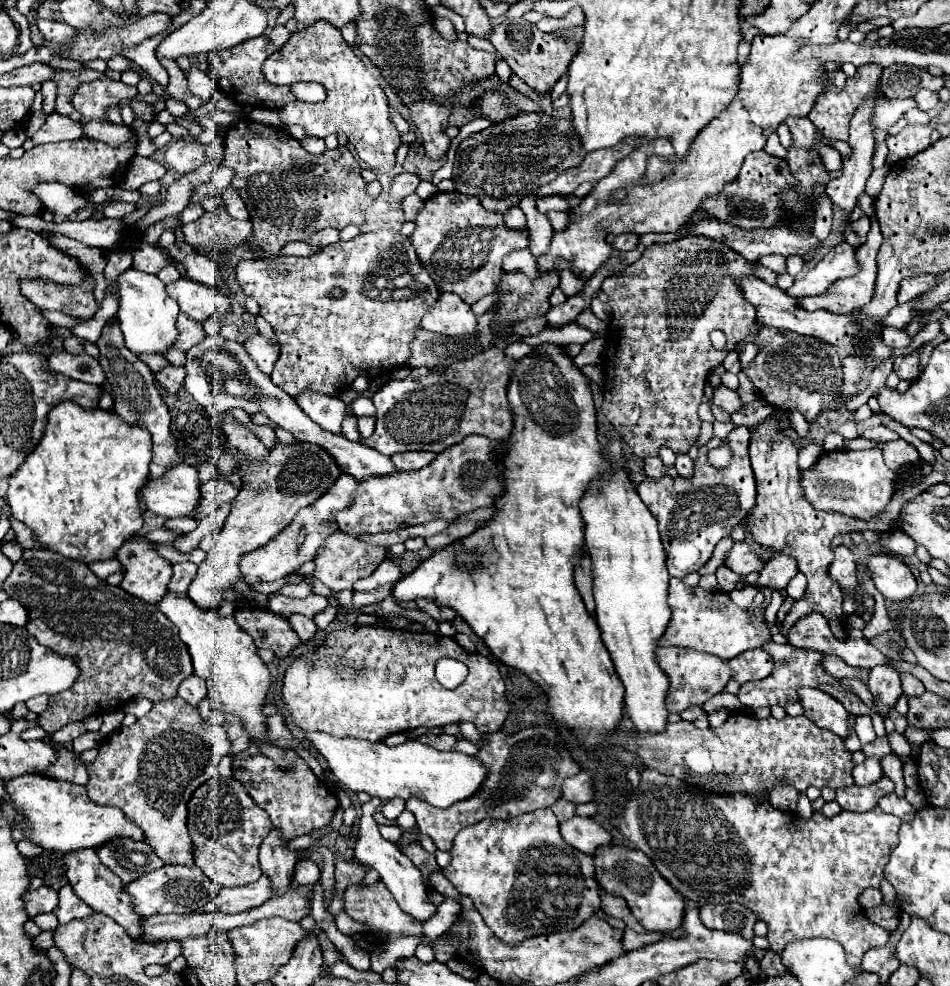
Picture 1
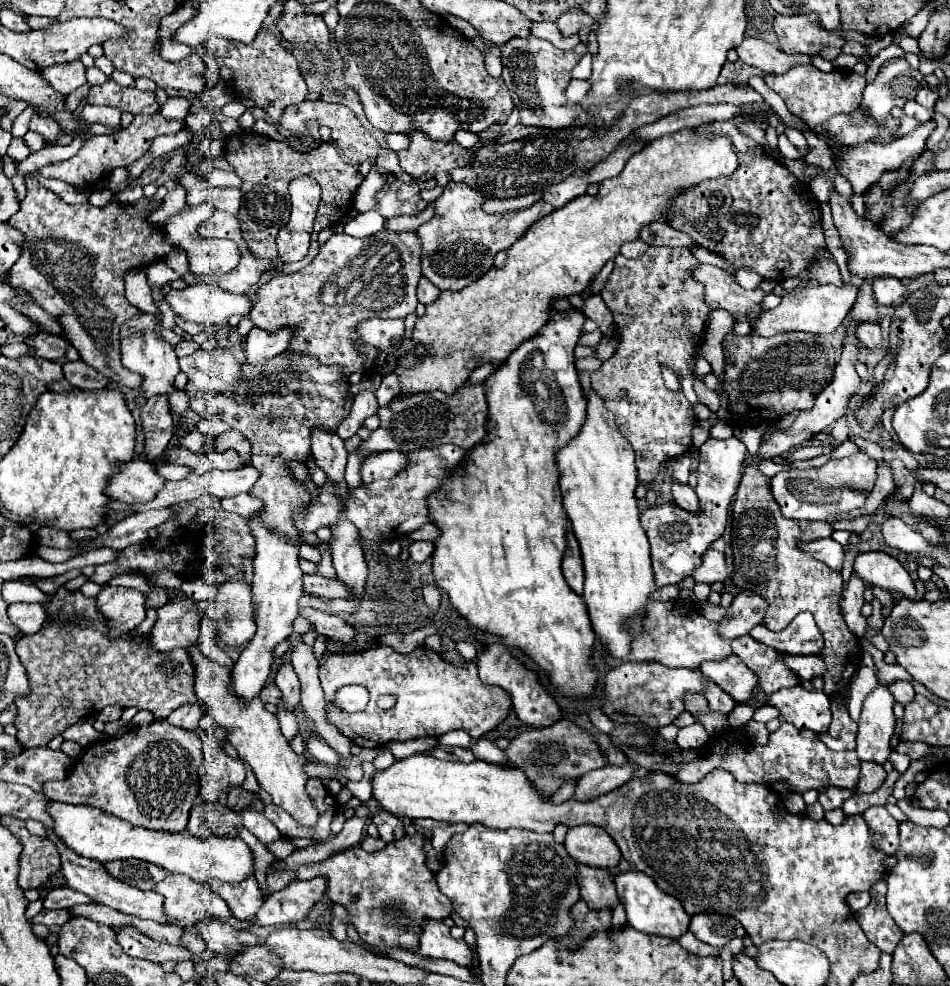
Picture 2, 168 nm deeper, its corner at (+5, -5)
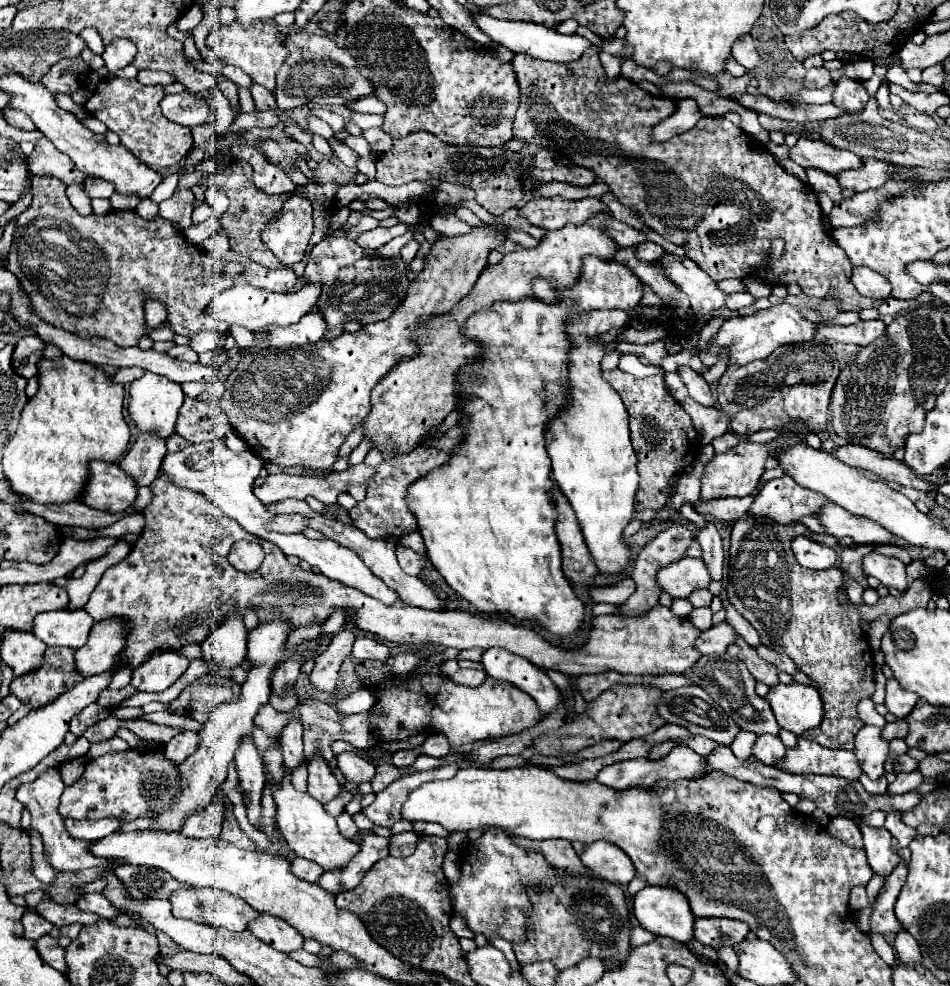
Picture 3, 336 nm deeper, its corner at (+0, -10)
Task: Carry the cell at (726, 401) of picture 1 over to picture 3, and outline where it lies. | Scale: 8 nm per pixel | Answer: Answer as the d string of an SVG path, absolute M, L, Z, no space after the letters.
M680 367L678 373L682 375L682 379L684 379L686 387L688 387L688 395L692 399L696 399L698 403L702 403L706 407L714 407L716 405L716 397L714 397L710 385L704 381L702 375L698 375L696 371L692 371L690 367Z

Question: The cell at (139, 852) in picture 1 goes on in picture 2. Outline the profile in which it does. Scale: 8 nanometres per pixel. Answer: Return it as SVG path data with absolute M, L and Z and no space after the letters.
M123 860L123 862L107 862L105 868L109 874L129 886L135 886L139 890L153 890L157 882L161 882L167 872L155 864L143 862L143 860Z

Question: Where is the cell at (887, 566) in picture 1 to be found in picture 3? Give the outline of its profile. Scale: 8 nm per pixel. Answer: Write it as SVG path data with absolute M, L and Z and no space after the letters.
M868 553L864 557L864 573L868 577L876 577L888 589L890 587L900 589L900 591L906 589L906 565L896 557Z

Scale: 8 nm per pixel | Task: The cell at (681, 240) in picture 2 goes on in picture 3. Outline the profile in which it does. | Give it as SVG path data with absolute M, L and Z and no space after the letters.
M612 219L612 227L608 227L608 231L612 231L612 239L616 239L616 243L620 243L620 247L632 247L632 245L640 245L640 243L648 241L644 231L634 229L622 221Z

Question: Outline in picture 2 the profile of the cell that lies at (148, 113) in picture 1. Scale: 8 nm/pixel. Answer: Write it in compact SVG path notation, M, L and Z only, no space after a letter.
M159 112L153 114L153 116L135 116L131 126L125 128L125 130L119 130L115 134L107 134L107 136L93 136L89 138L83 148L69 160L63 160L63 162L53 162L53 164L47 164L41 168L41 176L43 178L55 178L55 180L63 180L75 188L85 188L85 190L91 190L95 188L95 184L109 174L109 170L115 170L115 168L121 168L121 166L127 166L131 164L133 160L141 158L151 142L157 138L157 136L163 136L163 134L175 134L183 128L183 122L179 120L167 120L163 118Z

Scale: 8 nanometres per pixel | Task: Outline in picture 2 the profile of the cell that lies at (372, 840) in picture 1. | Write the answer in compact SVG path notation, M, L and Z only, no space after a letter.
M425 920L419 940L421 940L421 948L419 948L421 956L445 958L463 968L469 968L469 970L475 968L475 964L473 964L475 952L471 950L471 946L465 940L455 940L449 934L449 926L445 926L445 922Z

